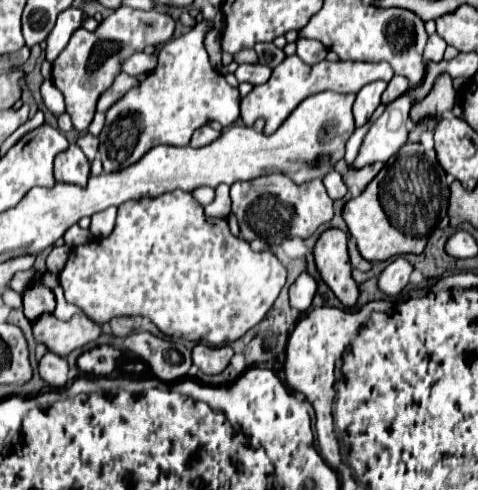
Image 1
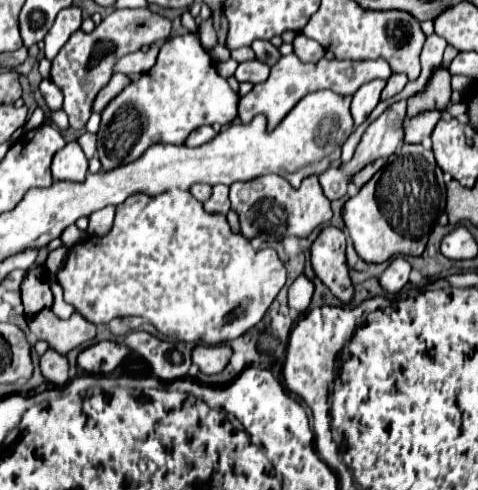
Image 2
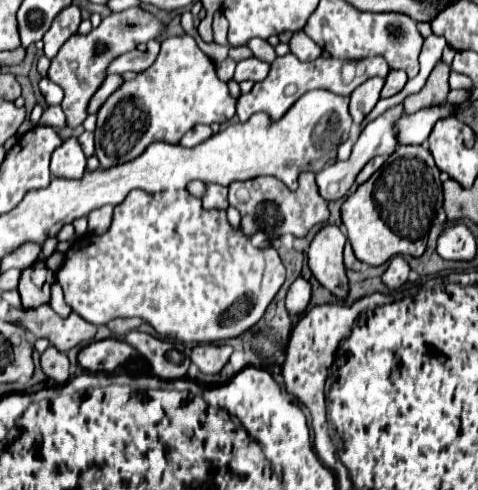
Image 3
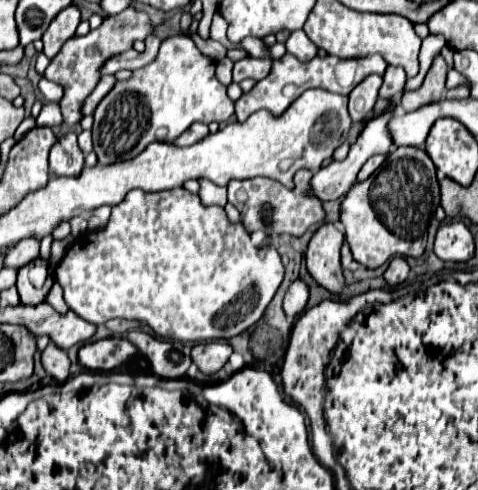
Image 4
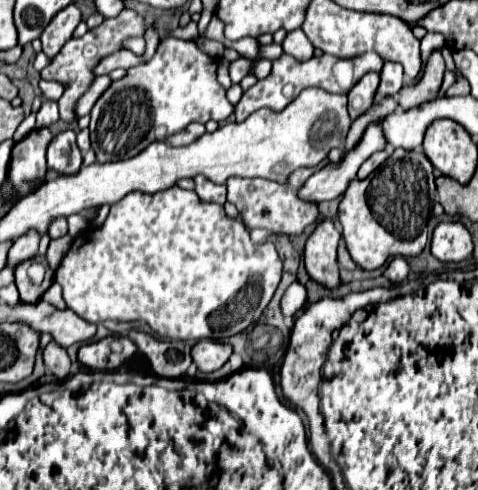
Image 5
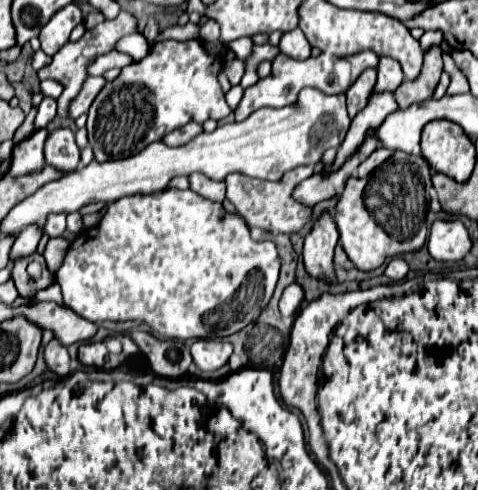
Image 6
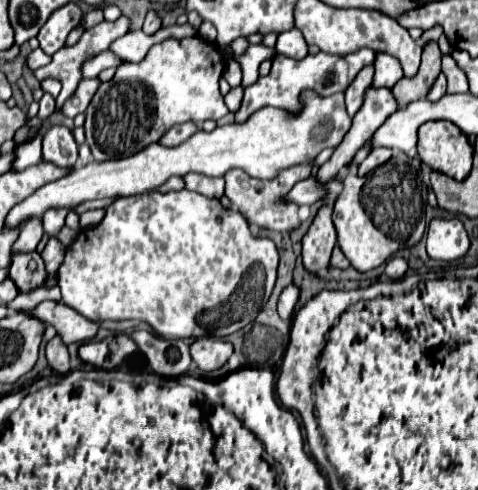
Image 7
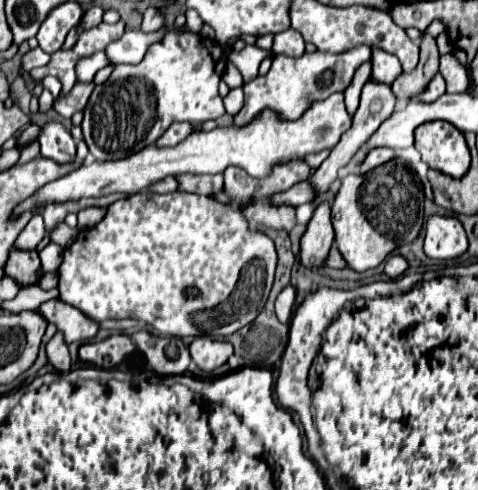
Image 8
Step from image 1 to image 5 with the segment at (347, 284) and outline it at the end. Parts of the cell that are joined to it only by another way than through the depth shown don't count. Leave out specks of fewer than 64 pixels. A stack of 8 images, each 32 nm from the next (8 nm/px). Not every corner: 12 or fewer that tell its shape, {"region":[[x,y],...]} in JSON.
{"region":[[322,220],[306,242],[308,274],[338,288],[342,232]]}

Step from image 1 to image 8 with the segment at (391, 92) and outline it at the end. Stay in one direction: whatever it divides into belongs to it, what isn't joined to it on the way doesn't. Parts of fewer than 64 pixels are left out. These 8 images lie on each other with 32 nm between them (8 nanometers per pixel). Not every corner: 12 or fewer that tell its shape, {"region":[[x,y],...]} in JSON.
{"region":[[372,48],[372,80],[392,86],[402,68],[396,56]]}

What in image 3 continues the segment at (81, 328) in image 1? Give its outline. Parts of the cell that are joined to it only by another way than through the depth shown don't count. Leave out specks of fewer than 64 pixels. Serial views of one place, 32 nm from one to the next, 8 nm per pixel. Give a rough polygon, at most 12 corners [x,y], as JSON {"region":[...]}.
{"region":[[50,306],[10,310],[36,338],[60,352],[90,342],[96,326],[72,312],[60,318]]}

